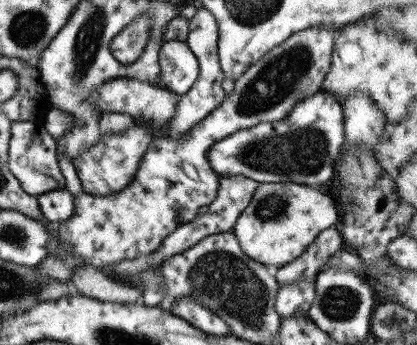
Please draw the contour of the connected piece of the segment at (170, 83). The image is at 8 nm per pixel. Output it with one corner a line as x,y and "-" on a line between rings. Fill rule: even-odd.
164,42
160,48
159,64
160,85
176,94
184,95
197,80
199,63
186,42

